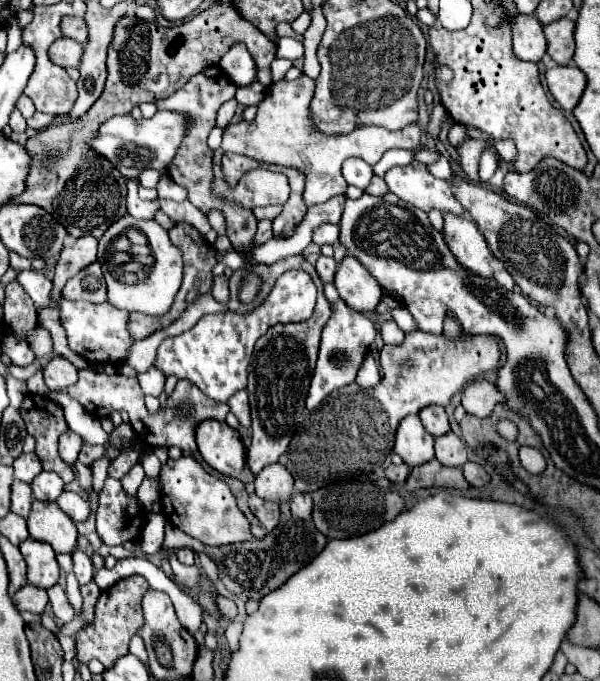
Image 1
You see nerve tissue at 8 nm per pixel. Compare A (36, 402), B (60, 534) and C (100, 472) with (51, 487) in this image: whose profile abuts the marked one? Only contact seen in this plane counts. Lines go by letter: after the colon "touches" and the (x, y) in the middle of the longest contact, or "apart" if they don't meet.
A: touches (56, 473)
B: touches (44, 500)
C: apart

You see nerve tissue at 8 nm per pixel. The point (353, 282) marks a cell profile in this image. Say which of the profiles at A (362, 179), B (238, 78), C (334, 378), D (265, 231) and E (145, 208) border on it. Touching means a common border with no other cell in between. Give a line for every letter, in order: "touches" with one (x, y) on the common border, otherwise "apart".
A: apart
B: apart
C: touches (353, 307)
D: apart
E: apart

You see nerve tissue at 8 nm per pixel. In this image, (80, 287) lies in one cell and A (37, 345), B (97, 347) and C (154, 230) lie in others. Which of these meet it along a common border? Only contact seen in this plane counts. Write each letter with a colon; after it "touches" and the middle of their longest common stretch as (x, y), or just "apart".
A: apart
B: touches (83, 300)
C: touches (104, 280)

